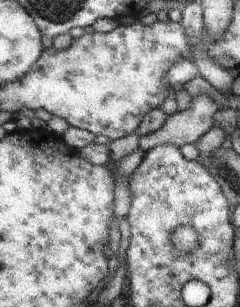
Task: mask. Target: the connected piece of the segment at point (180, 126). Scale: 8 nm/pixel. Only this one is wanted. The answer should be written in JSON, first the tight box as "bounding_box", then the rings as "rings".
{"bounding_box":[138,94,220,155],"rings":[[[206,94],[193,97],[192,105],[184,111],[172,114],[163,128],[139,139],[138,149],[145,155],[160,146],[184,147],[186,143],[194,145],[203,135],[214,128],[214,115],[220,109],[214,100]]]}

